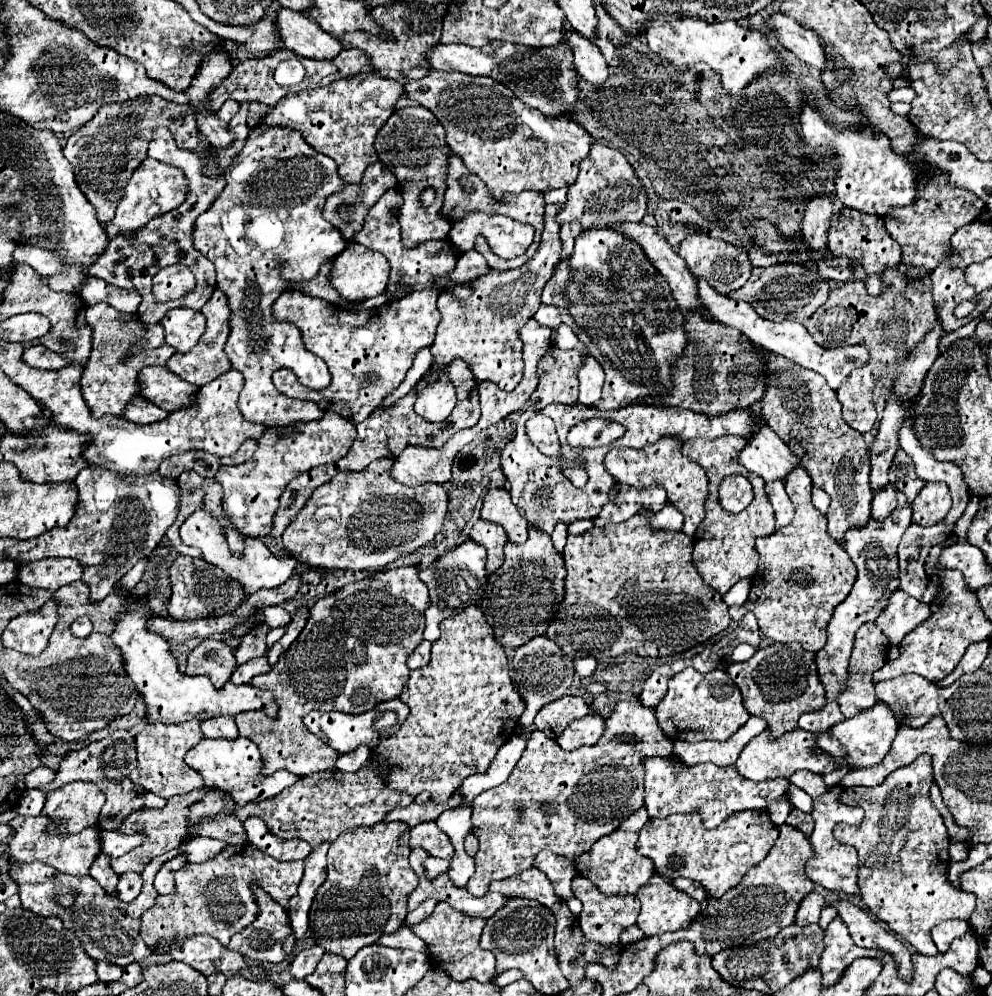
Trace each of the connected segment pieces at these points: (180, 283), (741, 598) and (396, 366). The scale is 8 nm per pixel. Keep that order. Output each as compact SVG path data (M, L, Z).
M184 264L162 268L152 280L152 294L156 302L168 302L188 294L194 288L194 274Z
M744 578L740 582L736 582L728 594L724 596L724 602L728 606L742 606L746 600L748 600L748 590L752 588L752 578Z
M286 290L274 302L272 312L276 318L294 322L300 328L306 348L328 364L332 382L324 390L312 390L302 386L292 370L276 370L274 386L290 398L312 400L322 410L342 414L354 424L364 422L380 406L380 402L384 402L384 398L400 386L412 366L416 350L434 342L436 326L440 322L436 298L438 290L420 290L400 298L400 302L356 312L356 318L334 318L336 306L330 302L304 292Z

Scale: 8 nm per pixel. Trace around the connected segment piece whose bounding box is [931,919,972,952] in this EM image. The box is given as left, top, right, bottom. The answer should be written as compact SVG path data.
M951 919L937 924L931 931L932 940L938 946L940 952L946 952L950 942L954 938L960 938L960 934L972 934L970 925L964 919Z

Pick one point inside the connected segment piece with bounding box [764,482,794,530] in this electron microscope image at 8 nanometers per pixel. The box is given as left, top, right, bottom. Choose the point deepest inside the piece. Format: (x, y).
(779, 499)

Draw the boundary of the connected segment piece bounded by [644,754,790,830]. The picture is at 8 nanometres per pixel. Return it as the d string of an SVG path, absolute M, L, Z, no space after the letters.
M674 754L668 758L644 758L644 806L648 810L650 818L668 818L674 812L682 814L700 814L704 828L716 828L720 826L730 814L742 812L742 810L764 810L768 802L780 798L790 782L786 778L770 778L762 782L752 782L738 774L734 766L716 766L716 764L696 764L696 766L684 766L680 758Z

